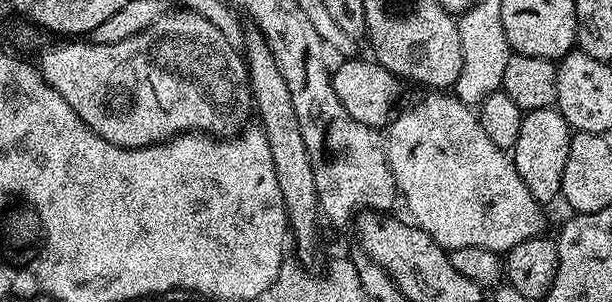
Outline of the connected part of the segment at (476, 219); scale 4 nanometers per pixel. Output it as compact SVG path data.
M430 91L425 95L427 97L423 101L416 102L411 109L404 110L402 114L399 112L391 120L384 133L386 154L394 176L394 184L401 200L402 197L406 200L406 209L411 213L409 216L412 218L413 224L425 231L437 245L441 245L447 251L460 247L484 247L492 250L493 253L502 255L506 250L516 247L516 243L524 243L524 239L543 236L545 229L542 228L546 225L546 217L542 214L543 206L532 195L532 191L528 191L528 187L524 187L524 179L520 179L520 171L516 171L513 156L507 150L496 147L496 143L492 143L492 139L488 139L488 135L484 135L484 127L480 127L477 112L471 106L463 103L460 98L446 91Z

